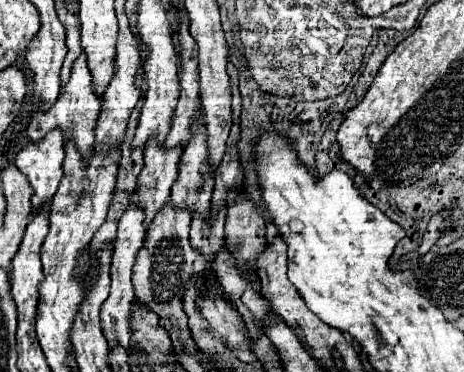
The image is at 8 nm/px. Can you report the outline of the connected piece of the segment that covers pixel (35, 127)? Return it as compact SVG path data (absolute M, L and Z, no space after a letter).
M82 51L80 57L72 65L72 75L70 75L68 83L60 89L60 95L58 95L58 101L56 101L54 109L46 109L46 113L34 113L34 117L30 117L28 137L32 141L38 141L48 131L60 127L64 139L74 139L80 153L84 157L90 157L92 155L92 145L94 145L94 127L96 127L98 111L100 111L100 99L92 91L92 75L90 75L88 65L86 65L86 53Z

